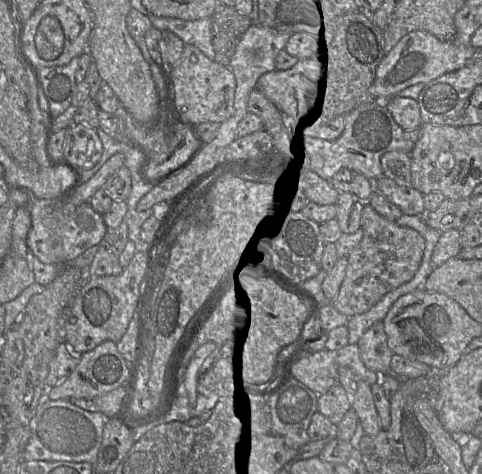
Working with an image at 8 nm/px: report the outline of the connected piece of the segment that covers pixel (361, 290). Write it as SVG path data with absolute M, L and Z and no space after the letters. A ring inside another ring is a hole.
M365 204L363 208L361 228L364 231L363 238L348 255L345 278L340 286L337 297L331 301L336 310L348 317L368 312L387 293L409 282L420 267L426 244L424 237L419 232L409 227L400 226L395 221L384 218L369 204Z

